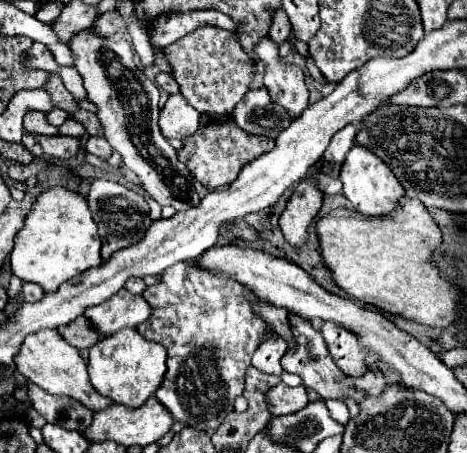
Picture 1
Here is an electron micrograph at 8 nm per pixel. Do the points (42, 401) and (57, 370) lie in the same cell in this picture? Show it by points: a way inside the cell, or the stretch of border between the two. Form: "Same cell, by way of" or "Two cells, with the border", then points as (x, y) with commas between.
Two cells, with the border (29, 381), (37, 384), (37, 386), (46, 390), (49, 394), (74, 398), (93, 411)

